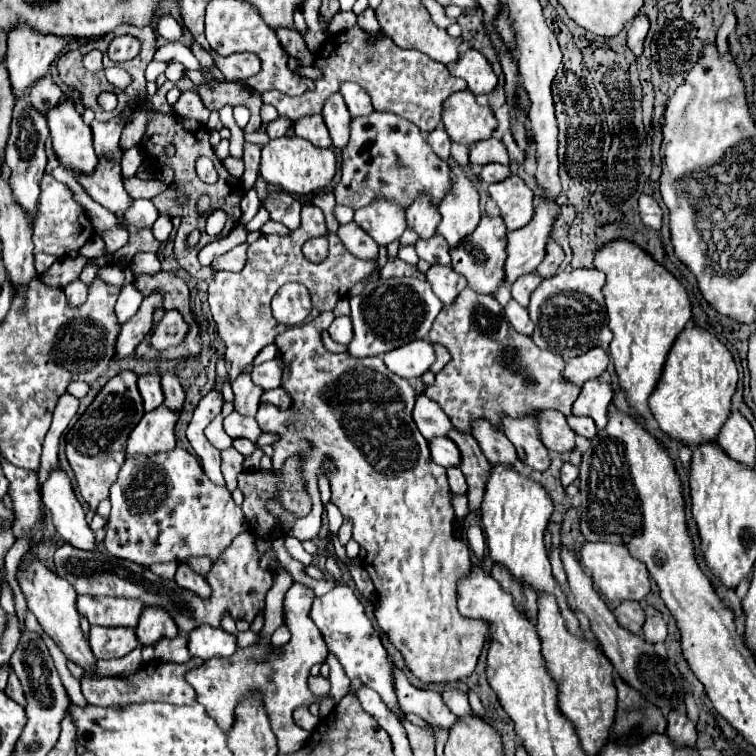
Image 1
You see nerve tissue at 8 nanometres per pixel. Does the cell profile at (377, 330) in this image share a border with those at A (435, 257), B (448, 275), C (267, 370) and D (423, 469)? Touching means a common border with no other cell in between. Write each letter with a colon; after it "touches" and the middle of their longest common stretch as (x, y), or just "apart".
A: apart
B: touches (433, 291)
C: apart
D: touches (361, 357)

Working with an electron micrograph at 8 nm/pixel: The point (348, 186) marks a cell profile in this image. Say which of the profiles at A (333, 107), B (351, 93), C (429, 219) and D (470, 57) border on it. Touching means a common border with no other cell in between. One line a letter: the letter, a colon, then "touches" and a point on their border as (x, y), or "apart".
A: touches (349, 134)
B: touches (362, 116)
C: touches (412, 204)
D: apart

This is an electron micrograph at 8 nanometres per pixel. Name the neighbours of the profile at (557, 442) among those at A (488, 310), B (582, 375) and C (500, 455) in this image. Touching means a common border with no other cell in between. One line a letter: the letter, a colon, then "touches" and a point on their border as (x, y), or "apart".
A: touches (552, 408)
B: apart
C: apart

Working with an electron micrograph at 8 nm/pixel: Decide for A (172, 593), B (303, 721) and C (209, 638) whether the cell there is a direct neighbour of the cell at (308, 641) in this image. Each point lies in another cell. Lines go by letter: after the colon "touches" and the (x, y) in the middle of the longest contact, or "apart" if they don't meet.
A: touches (270, 588)
B: touches (295, 721)
C: touches (220, 657)

